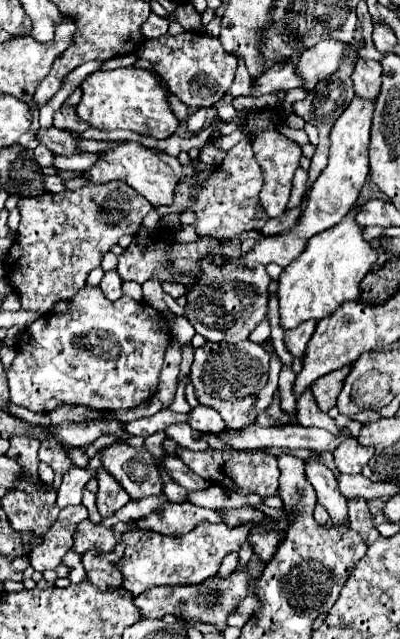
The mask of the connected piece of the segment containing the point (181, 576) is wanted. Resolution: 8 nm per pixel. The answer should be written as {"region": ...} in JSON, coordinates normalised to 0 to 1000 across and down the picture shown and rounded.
{"region":[[[498,818],[463,837],[403,837],[378,831],[318,831],[308,834],[308,847],[318,850],[318,862],[298,878],[298,890],[308,897],[308,919],[348,931],[363,922],[393,915],[498,915],[513,906],[533,903],[563,869],[588,865],[618,844],[633,818],[568,825],[563,818]]]}

